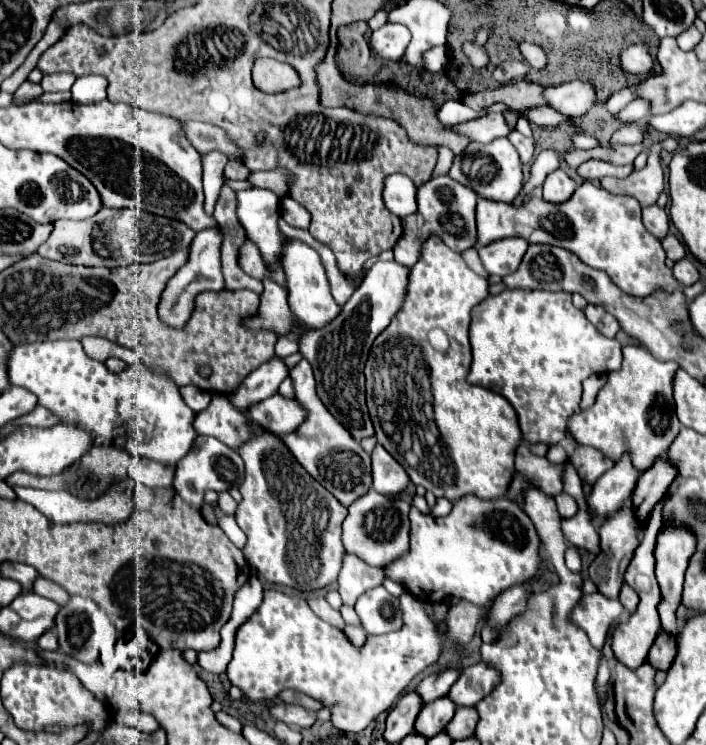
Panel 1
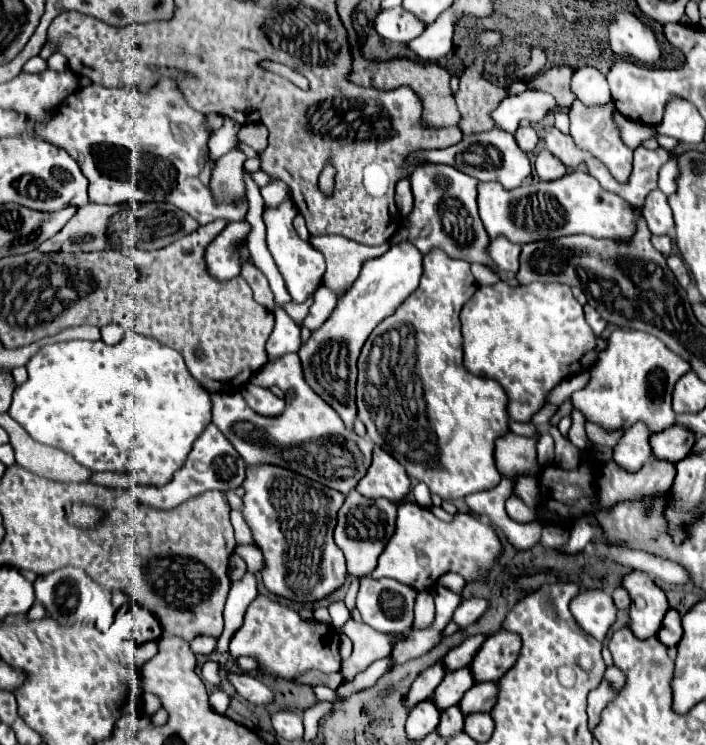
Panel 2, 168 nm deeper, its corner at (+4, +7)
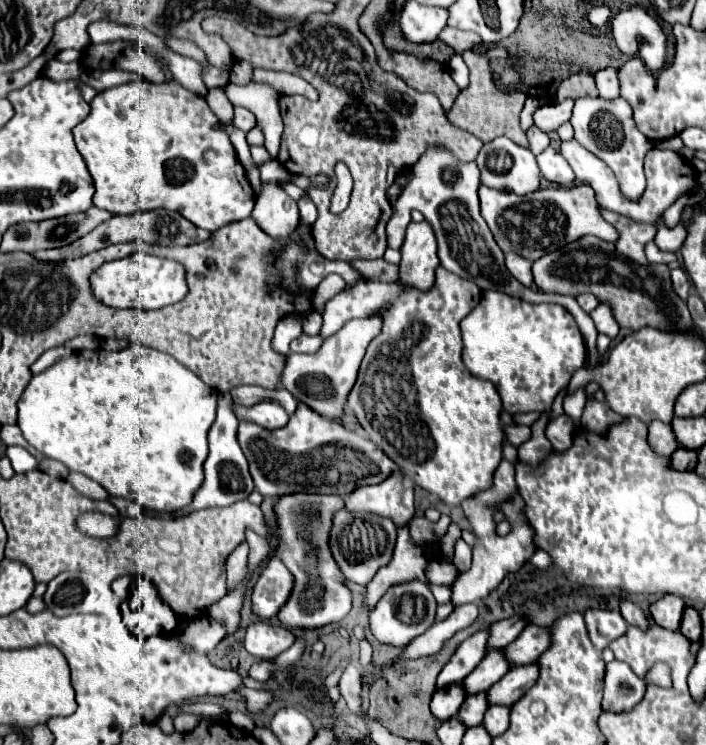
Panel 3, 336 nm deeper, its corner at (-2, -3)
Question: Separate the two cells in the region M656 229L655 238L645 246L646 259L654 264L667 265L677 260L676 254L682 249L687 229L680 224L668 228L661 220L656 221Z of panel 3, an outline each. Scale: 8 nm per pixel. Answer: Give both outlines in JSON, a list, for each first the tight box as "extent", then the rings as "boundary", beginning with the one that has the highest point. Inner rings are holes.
[{"extent":[653,220,687,253],"boundary":[[[661,220],[656,221],[656,229],[657,232],[653,241],[658,245],[658,248],[666,252],[675,253],[682,249],[687,229],[680,224],[677,224],[674,228],[668,228]]]},{"extent":[645,241,677,264],"boundary":[[[654,241],[648,242],[645,246],[645,255],[648,262],[654,264],[669,264],[677,260],[675,252],[666,252],[658,248],[658,245]]]}]

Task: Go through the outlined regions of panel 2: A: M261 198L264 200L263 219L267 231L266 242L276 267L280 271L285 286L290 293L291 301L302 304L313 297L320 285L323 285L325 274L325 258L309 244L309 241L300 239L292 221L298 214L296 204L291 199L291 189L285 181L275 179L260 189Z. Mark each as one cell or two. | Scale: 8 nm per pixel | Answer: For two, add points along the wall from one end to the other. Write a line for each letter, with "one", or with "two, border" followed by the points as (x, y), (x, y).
A: two, border (290, 199), (286, 199), (275, 207), (265, 208)

